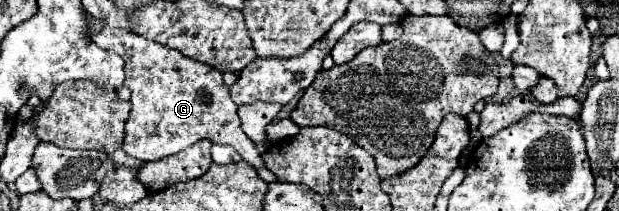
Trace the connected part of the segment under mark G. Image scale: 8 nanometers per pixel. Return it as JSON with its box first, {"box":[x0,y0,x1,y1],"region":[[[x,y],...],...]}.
{"box":[93,25,265,169],"region":[[[107,25],[99,35],[95,35],[93,41],[103,49],[115,51],[125,61],[125,85],[131,89],[131,113],[125,123],[123,151],[129,157],[135,157],[139,161],[157,161],[161,157],[173,155],[173,153],[193,145],[195,141],[201,141],[207,137],[213,143],[235,147],[239,151],[239,155],[243,157],[243,161],[247,161],[249,165],[253,165],[257,169],[265,167],[255,143],[241,131],[237,105],[231,101],[229,89],[225,87],[221,73],[215,67],[203,65],[189,57],[183,57],[183,53],[179,53],[167,45],[145,39],[133,31],[119,31],[111,25]]]}

